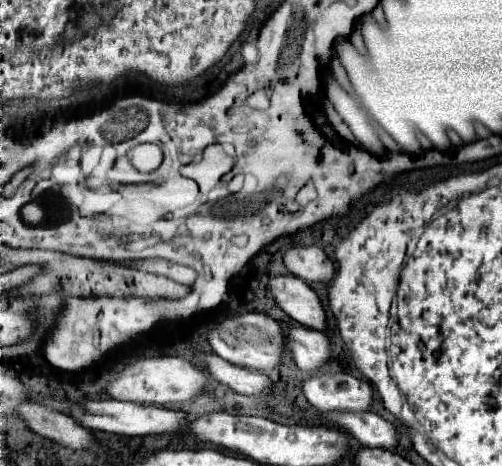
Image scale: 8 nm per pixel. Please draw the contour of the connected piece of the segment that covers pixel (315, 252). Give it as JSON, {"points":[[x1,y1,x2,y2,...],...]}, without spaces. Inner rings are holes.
{"points":[[293,247,285,255,285,267,307,283,329,283,335,277,335,265,317,247]]}

